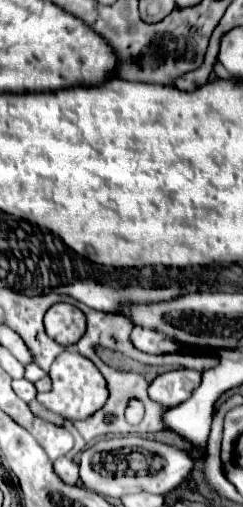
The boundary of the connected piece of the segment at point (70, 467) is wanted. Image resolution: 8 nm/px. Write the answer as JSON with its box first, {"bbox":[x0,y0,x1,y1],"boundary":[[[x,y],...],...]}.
{"bbox":[55,459,79,485],"boundary":[[[59,459],[59,461],[55,461],[55,473],[65,481],[65,483],[69,483],[69,485],[75,485],[77,481],[79,481],[79,469],[77,469],[77,465],[73,463],[73,461],[69,461],[69,459]]]}

